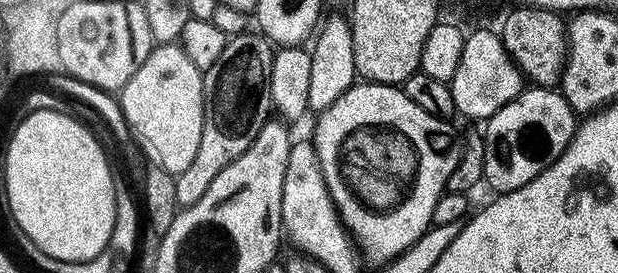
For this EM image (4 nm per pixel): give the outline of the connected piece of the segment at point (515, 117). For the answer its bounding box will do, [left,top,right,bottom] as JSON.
[484,85,578,193]

